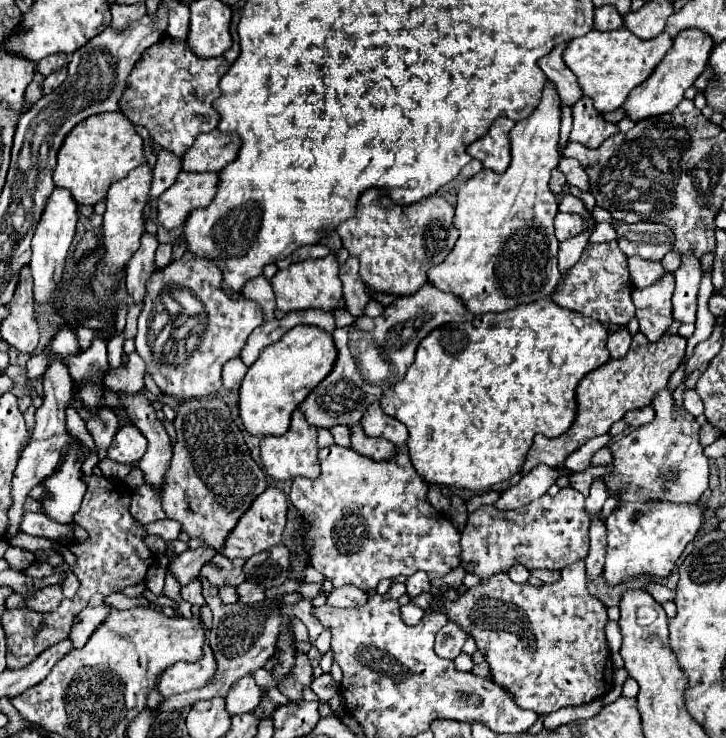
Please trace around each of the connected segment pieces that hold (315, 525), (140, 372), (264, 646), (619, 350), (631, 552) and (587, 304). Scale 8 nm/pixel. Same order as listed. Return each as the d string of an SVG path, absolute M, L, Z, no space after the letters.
M332 444L328 448L322 448L318 458L322 470L320 476L316 480L294 478L290 502L304 522L304 542L310 564L322 576L330 578L336 588L354 584L362 590L370 590L376 588L384 578L394 578L400 574L410 576L414 574L412 570L422 570L430 580L434 580L460 566L460 532L444 514L428 504L428 484L422 482L422 478L418 478L416 470L412 468L406 446L398 446L394 456L390 456L388 460L372 460L354 452L352 448Z
M132 352L126 366L108 370L104 376L112 378L102 376L102 380L110 392L138 392L144 388L144 372L146 372L146 362L140 358L138 352Z
M202 574L198 576L202 582L202 596L206 600L206 604L212 610L212 628L210 628L210 648L214 650L214 658L218 664L218 670L214 674L214 678L210 678L210 682L206 682L204 688L200 690L192 690L192 692L184 692L184 694L176 694L170 698L164 698L156 712L168 712L170 706L174 708L184 708L186 704L192 706L196 700L206 700L206 698L216 698L216 696L226 696L230 686L246 676L252 674L258 668L264 668L266 660L270 660L274 656L276 650L276 642L280 638L280 634L290 628L292 638L294 640L308 640L308 630L304 628L304 624L296 618L284 618L280 612L282 600L280 596L274 598L264 598L258 604L244 604L244 602L236 602L236 604L224 604L218 598L218 588L212 586Z
M620 328L618 332L610 334L608 344L606 344L606 348L608 348L608 352L610 352L610 358L612 358L612 360L622 358L622 356L628 352L630 342L632 342L632 336L628 334L626 328Z
M626 502L618 514L610 514L606 520L606 562L604 562L604 582L606 586L618 586L630 578L656 576L668 578L686 544L694 540L702 526L702 504L678 506L670 502L656 502L646 506L646 502Z
M602 242L602 244L588 244L584 248L580 260L572 266L568 276L560 280L552 298L558 306L596 318L604 324L608 322L628 324L628 320L634 316L634 304L630 292L632 292L632 282L628 274L626 256L622 254L616 242Z

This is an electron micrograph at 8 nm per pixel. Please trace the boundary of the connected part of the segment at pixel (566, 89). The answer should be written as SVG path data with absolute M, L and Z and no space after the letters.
M558 44L550 54L540 58L538 64L540 64L542 72L546 74L548 82L552 82L556 86L556 92L560 96L562 106L570 106L572 108L582 98L582 90L578 86L576 74L562 60L564 48L566 48L566 44Z

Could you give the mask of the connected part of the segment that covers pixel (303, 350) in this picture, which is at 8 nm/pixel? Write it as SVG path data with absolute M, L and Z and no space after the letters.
M294 326L276 344L268 346L248 368L240 386L240 416L246 430L258 438L284 434L298 404L330 374L338 350L334 338L316 326Z

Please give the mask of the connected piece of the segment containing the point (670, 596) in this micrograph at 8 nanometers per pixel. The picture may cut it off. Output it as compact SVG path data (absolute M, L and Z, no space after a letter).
M648 581L647 591L652 595L652 597L660 604L667 601L674 601L675 591L666 588L665 586L659 585L656 582Z

